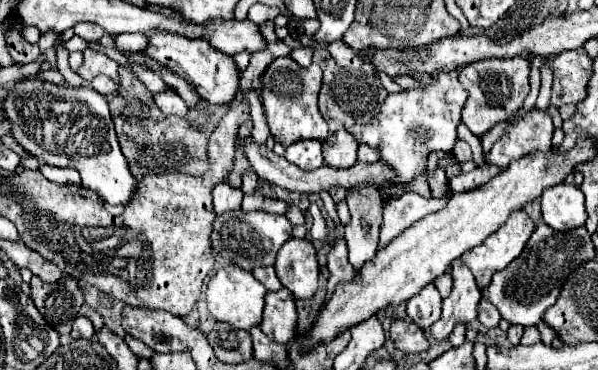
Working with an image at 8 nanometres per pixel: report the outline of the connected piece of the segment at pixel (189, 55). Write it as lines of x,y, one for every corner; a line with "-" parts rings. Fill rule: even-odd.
148,31
148,47
142,49
140,53
154,59
162,67
166,67
170,73
182,77
188,85
192,85
198,95
214,105
230,103
236,95
238,89
238,79
240,73
236,71
234,59
222,51
216,51
206,39
188,39
184,35
172,35
170,31

